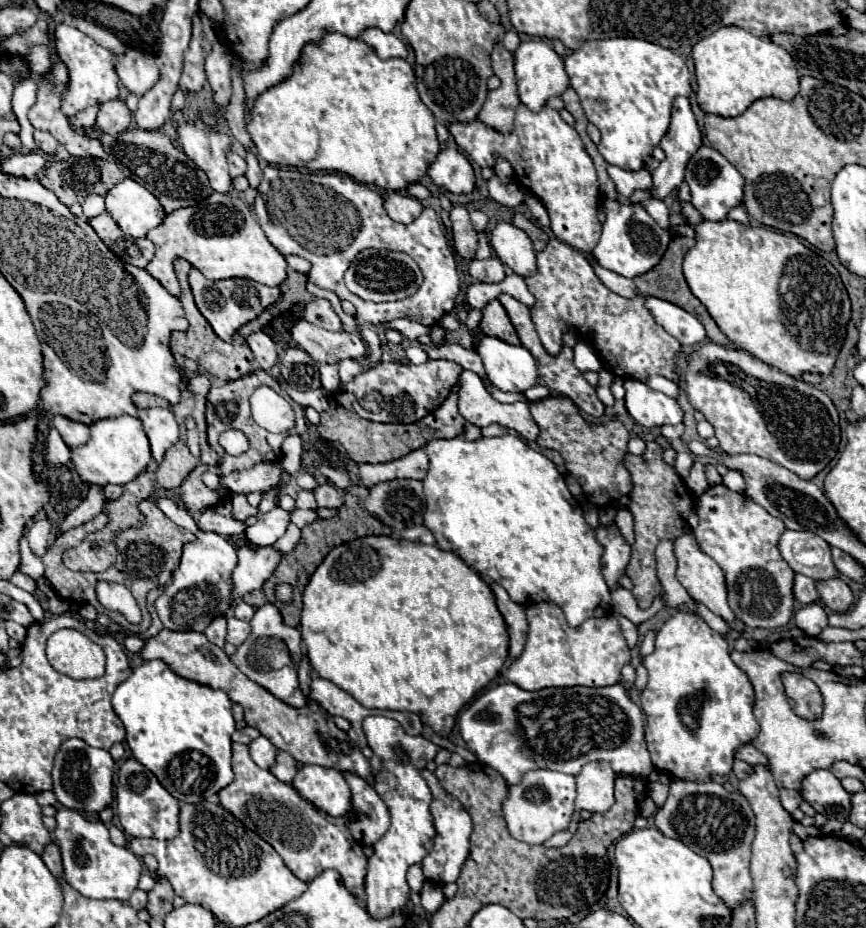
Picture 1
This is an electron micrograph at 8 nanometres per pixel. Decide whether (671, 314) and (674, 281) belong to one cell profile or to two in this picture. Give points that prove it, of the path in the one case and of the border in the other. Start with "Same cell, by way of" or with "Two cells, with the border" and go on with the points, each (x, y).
Two cells, with the border (654, 297), (670, 301), (670, 303), (682, 307), (684, 311), (688, 311), (691, 315)

